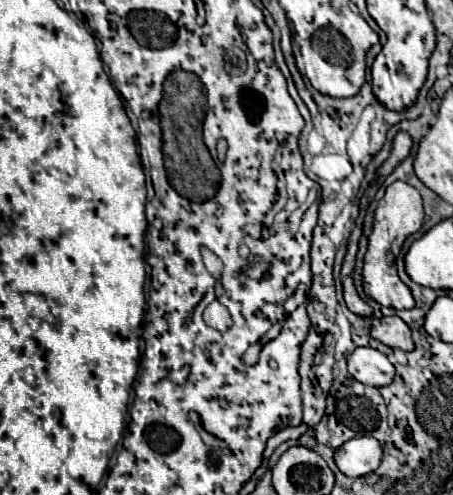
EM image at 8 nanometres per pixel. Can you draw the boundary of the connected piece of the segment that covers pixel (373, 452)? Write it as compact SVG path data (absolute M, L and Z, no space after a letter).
M369 436L347 440L347 444L343 444L339 452L335 452L337 468L349 478L359 478L377 470L379 462L381 462L381 444Z

